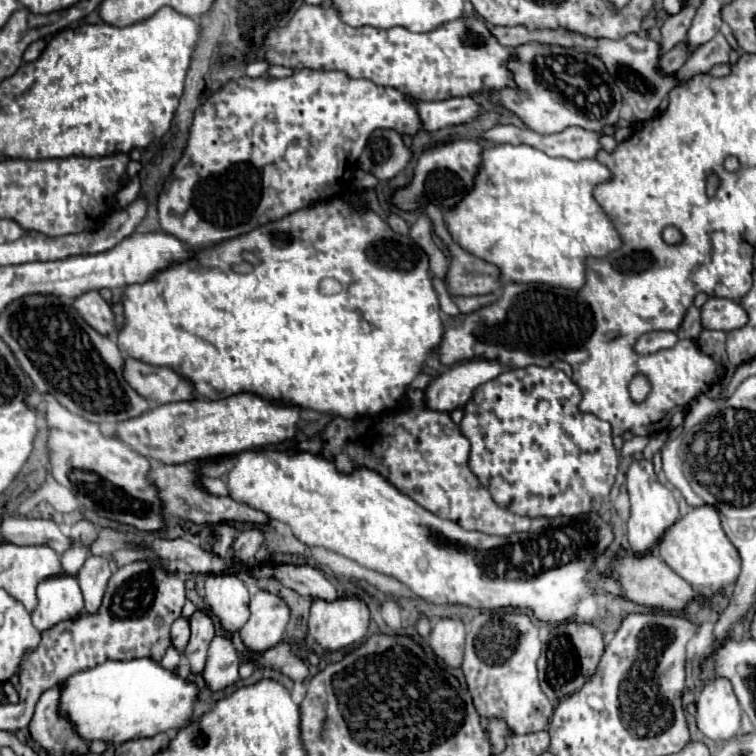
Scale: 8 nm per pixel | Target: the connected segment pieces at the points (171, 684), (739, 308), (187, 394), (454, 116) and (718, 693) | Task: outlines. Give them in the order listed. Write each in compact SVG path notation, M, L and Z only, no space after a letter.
M108 660L60 682L58 714L72 722L72 730L84 740L124 744L136 738L156 736L168 728L182 728L196 702L196 686L164 670L160 664L138 660Z
M708 298L702 306L702 326L708 330L732 332L748 324L748 312L742 304L726 298Z
M126 358L126 382L152 404L194 400L194 384L172 368L158 368L134 358Z
M470 96L468 98L448 98L448 100L440 100L440 102L434 102L434 100L412 100L412 98L408 98L408 100L412 104L416 104L416 110L420 114L420 122L422 122L422 130L428 130L428 132L436 132L436 130L446 128L446 126L468 122L468 120L478 116L478 104Z
M710 680L696 700L698 730L710 740L730 740L740 732L740 704L728 680Z

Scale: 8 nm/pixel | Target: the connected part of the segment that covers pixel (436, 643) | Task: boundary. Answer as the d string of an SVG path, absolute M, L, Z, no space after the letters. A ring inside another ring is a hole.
M438 620L432 626L428 644L432 652L444 660L448 668L460 668L464 656L464 624L460 620Z

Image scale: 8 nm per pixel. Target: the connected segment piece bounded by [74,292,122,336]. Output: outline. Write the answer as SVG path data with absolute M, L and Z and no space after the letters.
M88 292L86 296L74 300L74 308L78 308L80 316L104 336L112 336L112 332L118 334L122 330L122 324L116 322L110 304L106 304L98 292Z

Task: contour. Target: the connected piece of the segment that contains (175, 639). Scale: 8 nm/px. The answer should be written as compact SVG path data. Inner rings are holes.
M178 618L174 624L172 624L172 646L178 650L178 652L184 652L186 644L188 644L188 638L190 638L190 624L186 618Z

